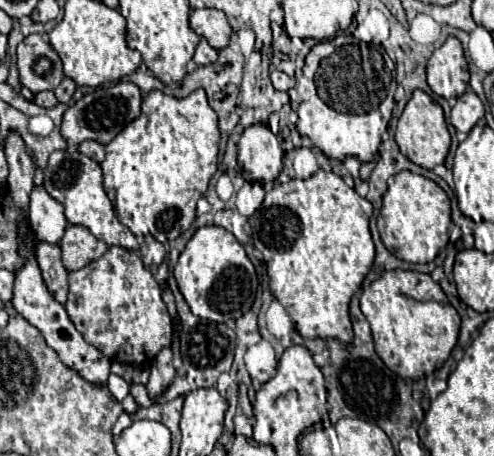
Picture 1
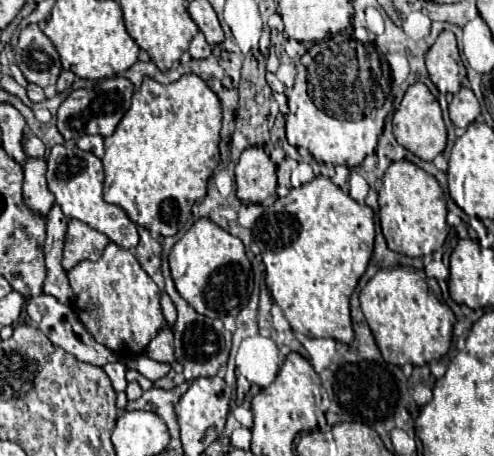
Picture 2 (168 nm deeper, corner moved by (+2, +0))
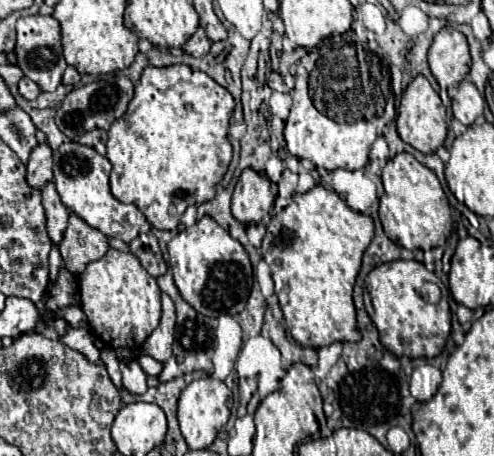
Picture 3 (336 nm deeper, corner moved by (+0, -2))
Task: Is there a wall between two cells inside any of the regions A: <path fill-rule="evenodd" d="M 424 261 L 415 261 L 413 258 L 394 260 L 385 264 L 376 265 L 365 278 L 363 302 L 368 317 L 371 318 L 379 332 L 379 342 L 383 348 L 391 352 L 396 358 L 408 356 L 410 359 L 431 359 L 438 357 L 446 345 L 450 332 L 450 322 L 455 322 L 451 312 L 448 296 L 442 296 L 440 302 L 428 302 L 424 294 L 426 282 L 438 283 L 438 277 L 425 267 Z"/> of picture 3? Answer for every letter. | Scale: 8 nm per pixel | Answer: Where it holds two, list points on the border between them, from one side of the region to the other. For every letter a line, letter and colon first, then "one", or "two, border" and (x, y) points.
A: one

